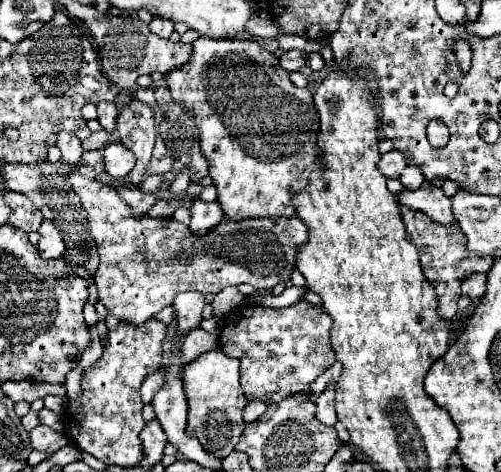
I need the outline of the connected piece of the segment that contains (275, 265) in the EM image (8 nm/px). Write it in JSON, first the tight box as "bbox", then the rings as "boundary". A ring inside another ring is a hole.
{"bbox":[68,170,308,326],"boundary":[[[72,170],[68,174],[72,190],[82,200],[84,210],[88,212],[88,226],[90,234],[96,240],[98,254],[100,254],[100,266],[96,270],[96,286],[100,302],[108,308],[110,314],[114,314],[120,322],[130,322],[132,326],[142,326],[146,320],[150,320],[156,312],[160,312],[164,306],[170,306],[174,296],[180,292],[200,292],[200,294],[218,294],[226,286],[236,284],[252,284],[256,290],[268,290],[274,288],[280,282],[286,282],[290,276],[290,270],[296,264],[298,250],[308,240],[308,228],[298,218],[246,218],[242,222],[228,222],[226,218],[214,226],[204,236],[196,236],[186,224],[176,222],[174,218],[152,218],[152,216],[134,216],[132,208],[118,196],[118,192],[102,182],[86,180],[80,176],[78,170]]]}

